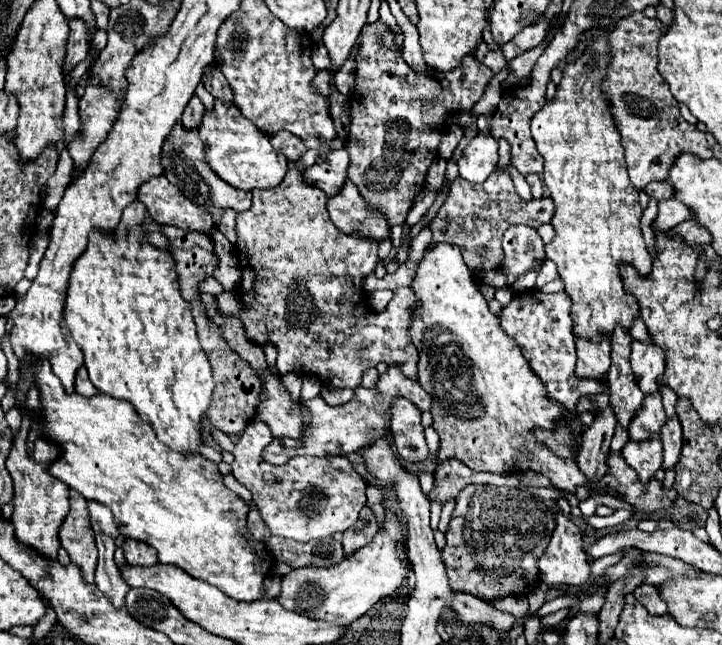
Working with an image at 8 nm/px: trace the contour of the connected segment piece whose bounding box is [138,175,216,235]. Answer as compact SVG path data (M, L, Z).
M164 175L154 177L140 187L138 201L148 207L148 213L158 225L174 225L186 231L198 231L210 235L214 225L212 215L198 209L188 201L176 185L172 185Z

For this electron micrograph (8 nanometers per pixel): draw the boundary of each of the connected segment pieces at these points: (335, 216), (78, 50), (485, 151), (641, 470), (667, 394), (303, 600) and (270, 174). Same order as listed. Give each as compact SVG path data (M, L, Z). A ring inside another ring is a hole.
M346 181L340 195L328 199L328 213L332 223L346 235L368 237L370 241L392 239L390 223L386 217L370 207L352 181Z
M70 19L70 37L68 37L68 43L66 43L64 73L70 73L78 63L82 63L88 57L86 33L88 33L88 27L86 27L84 21Z
M478 133L462 151L458 161L460 177L470 183L482 183L496 169L498 143L490 133Z
M658 433L650 441L628 441L622 449L626 463L638 473L642 481L654 477L662 467L662 441Z
M662 385L662 387L660 387L660 395L662 395L662 403L664 403L666 415L668 415L668 417L676 415L676 411L674 411L674 405L676 405L676 393L674 393L668 385Z
M386 509L386 519L378 535L370 545L346 553L344 561L332 567L300 567L282 579L282 591L278 601L296 613L312 619L322 619L338 625L350 625L360 619L374 603L382 597L394 595L396 589L404 587L410 573L410 559L406 555L406 531L400 523L398 513ZM400 545L400 547L398 547Z
M216 101L214 111L204 115L198 137L206 145L206 163L210 165L210 169L236 189L272 189L282 183L288 171L286 159L278 157L278 151L272 147L270 139L266 135L262 137L262 133L258 133L258 129L254 129L254 125L250 125L250 121L242 117L242 113L238 113L238 107L230 103Z

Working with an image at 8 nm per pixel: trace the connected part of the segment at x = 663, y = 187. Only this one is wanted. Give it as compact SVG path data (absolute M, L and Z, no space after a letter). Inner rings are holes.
M662 181L662 183L650 183L650 185L646 185L644 193L648 193L650 197L656 197L658 201L662 201L662 199L674 197L674 187L672 187L668 181Z

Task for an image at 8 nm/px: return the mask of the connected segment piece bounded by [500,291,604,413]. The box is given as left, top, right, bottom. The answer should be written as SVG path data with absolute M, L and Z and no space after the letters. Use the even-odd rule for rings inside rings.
M542 291L518 293L512 297L512 303L500 313L502 329L518 343L522 355L528 359L532 371L542 379L548 389L550 399L562 403L570 413L576 413L576 401L588 393L602 393L602 385L598 381L582 381L574 373L576 363L576 347L572 335L572 319L570 319L570 297L566 293L544 295Z

